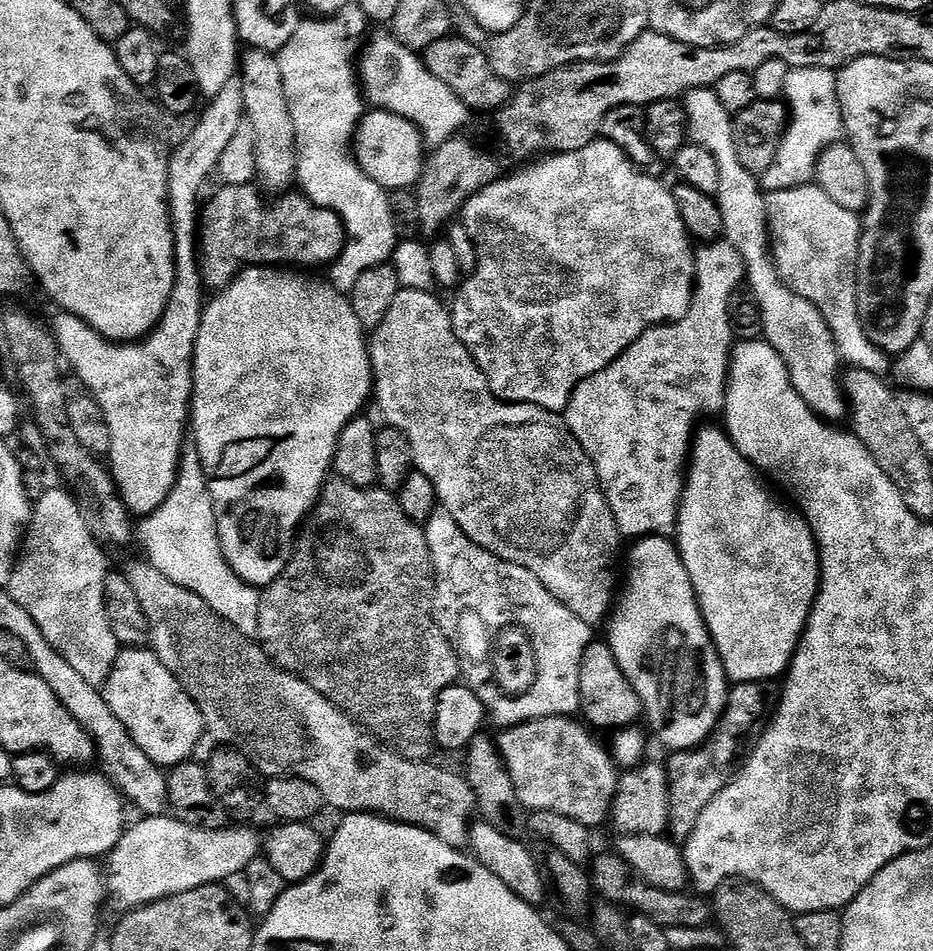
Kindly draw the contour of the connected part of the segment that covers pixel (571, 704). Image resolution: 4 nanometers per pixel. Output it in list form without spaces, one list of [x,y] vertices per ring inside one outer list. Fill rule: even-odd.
[[[540,587],[540,612],[516,612],[528,628],[524,631],[533,639],[534,654],[539,659],[539,681],[531,688],[532,700],[511,703],[509,708],[500,708],[500,716],[504,716],[504,729],[513,728],[515,724],[525,724],[524,708],[532,708],[536,700],[540,700],[540,712],[548,716],[575,717],[580,712],[580,667],[582,654],[586,654],[586,646],[593,643],[593,625],[582,622],[578,614],[574,614],[554,594]]]

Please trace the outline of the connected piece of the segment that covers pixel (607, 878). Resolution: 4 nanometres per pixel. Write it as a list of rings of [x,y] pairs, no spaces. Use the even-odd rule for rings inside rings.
[[[609,854],[609,856],[597,855],[590,864],[590,879],[593,889],[605,901],[627,910],[629,913],[644,915],[650,918],[651,922],[665,930],[676,927],[709,927],[714,920],[714,908],[711,903],[708,904],[703,895],[691,894],[687,891],[667,892],[658,890],[658,886],[650,886],[638,875],[637,872],[629,866],[621,856]]]

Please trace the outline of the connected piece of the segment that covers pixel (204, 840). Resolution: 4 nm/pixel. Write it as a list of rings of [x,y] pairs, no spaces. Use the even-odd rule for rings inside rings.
[[[172,814],[145,815],[136,825],[125,831],[118,846],[107,857],[106,892],[110,904],[120,914],[131,912],[133,908],[141,908],[143,904],[153,904],[159,900],[170,898],[174,894],[182,894],[186,890],[194,890],[198,886],[228,882],[231,876],[248,870],[253,861],[261,855],[262,836],[252,826],[227,826],[220,829],[200,829],[186,825]]]

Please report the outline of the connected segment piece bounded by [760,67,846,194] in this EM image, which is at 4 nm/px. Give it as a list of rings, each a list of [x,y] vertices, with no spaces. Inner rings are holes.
[[[796,68],[788,72],[783,97],[789,110],[789,125],[780,143],[776,160],[760,178],[761,187],[767,193],[811,183],[815,179],[821,153],[845,137],[836,77],[835,71],[828,68]]]

